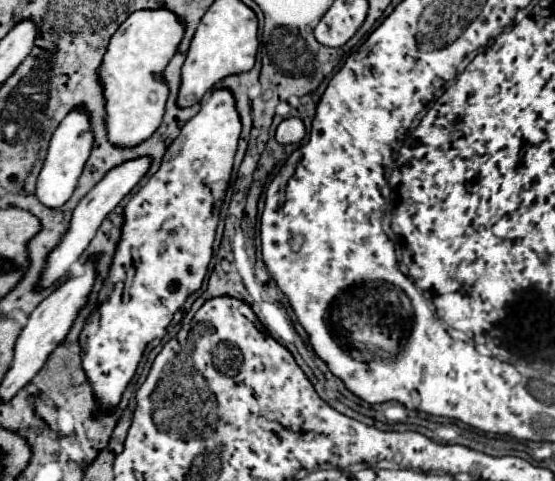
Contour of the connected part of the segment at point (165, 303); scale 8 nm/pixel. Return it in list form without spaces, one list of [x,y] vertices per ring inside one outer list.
[[[230,89],[212,91],[210,99],[182,127],[178,139],[168,147],[160,169],[128,201],[124,209],[126,221],[122,227],[122,241],[118,243],[110,275],[98,295],[98,309],[88,317],[88,323],[80,333],[82,365],[102,409],[114,409],[118,405],[122,391],[136,373],[146,345],[168,327],[184,301],[202,287],[214,255],[212,247],[220,219],[218,205],[212,195],[212,183],[230,179],[240,133],[242,121],[238,117],[238,109],[234,109],[234,93],[230,93]]]

